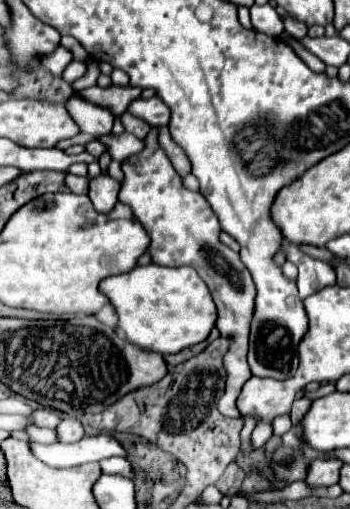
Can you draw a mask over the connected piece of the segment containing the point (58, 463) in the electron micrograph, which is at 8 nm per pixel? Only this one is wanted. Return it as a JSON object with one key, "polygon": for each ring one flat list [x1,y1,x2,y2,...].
{"polygon":[[94,435,94,437,82,437,76,443,36,443,30,441,30,449,34,451,34,455,52,467,74,467,74,465,82,465,82,463,90,463,90,461,100,461,112,455,120,455,124,457,122,445,110,437,110,435]]}

